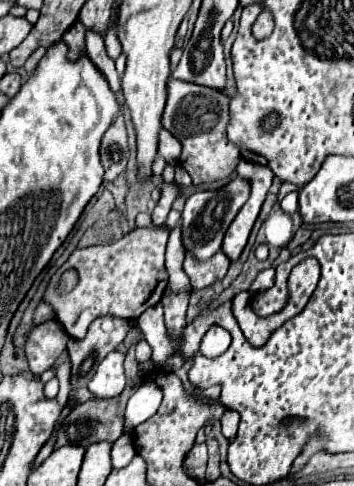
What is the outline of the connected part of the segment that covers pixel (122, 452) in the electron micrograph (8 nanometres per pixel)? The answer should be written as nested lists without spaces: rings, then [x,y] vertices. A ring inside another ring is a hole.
[[[123,434],[117,442],[113,442],[113,450],[111,450],[111,458],[113,458],[113,468],[115,470],[121,470],[125,468],[135,456],[135,450],[133,450],[133,442],[131,442],[131,436]]]

